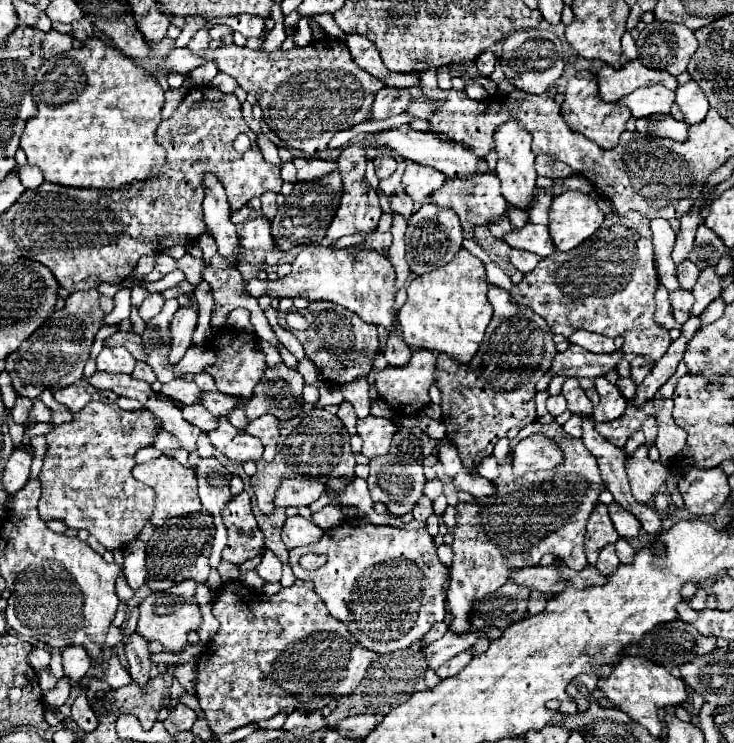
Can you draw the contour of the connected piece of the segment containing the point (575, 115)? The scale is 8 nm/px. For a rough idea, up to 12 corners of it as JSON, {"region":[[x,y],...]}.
{"region":[[580,71],[566,85],[566,125],[600,149],[618,145],[632,117],[600,103],[596,77]]}

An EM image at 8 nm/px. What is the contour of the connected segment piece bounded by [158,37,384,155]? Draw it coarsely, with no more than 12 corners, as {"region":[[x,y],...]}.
{"region":[[344,41],[290,51],[174,47],[158,69],[214,61],[290,147],[320,153],[372,115],[382,81]]}

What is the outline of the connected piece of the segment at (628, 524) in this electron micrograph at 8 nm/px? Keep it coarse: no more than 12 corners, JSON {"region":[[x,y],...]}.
{"region":[[612,501],[608,513],[620,537],[640,533],[640,523],[620,503]]}

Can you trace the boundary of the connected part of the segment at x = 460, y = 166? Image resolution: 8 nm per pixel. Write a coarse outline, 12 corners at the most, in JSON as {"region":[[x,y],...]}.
{"region":[[410,125],[376,133],[370,147],[430,165],[446,177],[488,171],[464,145]]}

